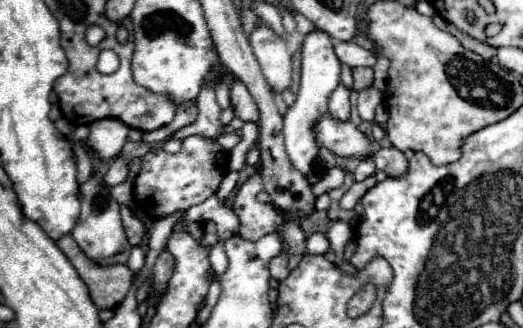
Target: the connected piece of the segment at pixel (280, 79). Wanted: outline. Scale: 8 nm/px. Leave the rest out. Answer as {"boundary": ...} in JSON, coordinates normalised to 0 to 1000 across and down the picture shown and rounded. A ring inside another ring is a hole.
{"boundary":[[[497,79],[478,104],[478,134],[512,262],[524,280],[551,274],[558,256],[558,171],[547,128],[520,85]]]}

